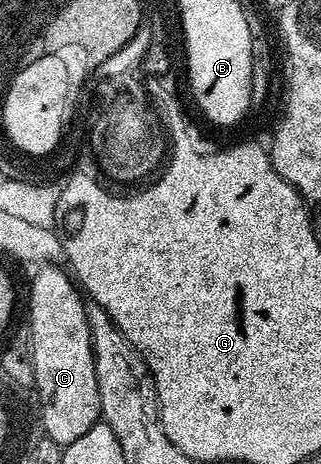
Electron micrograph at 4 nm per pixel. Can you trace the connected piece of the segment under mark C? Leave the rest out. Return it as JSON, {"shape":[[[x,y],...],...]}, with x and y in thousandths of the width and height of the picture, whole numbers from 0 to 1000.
{"shape":[[[140,569],[125,575],[128,582],[103,599],[103,610],[90,616],[90,698],[84,696],[84,713],[93,720],[93,741],[103,746],[106,776],[106,819],[128,834],[121,843],[128,873],[128,909],[140,935],[171,948],[171,957],[184,957],[196,966],[215,961],[234,948],[246,948],[246,940],[259,940],[259,931],[271,931],[271,922],[283,922],[315,901],[315,873],[308,871],[308,828],[296,819],[296,776],[290,774],[290,744],[283,741],[283,716],[277,713],[277,692],[265,679],[271,657],[268,644],[259,640],[255,627],[246,623],[243,610],[199,580],[187,582],[187,571]]]}

